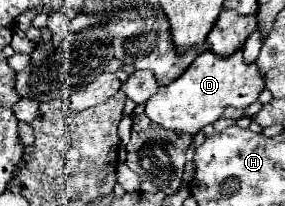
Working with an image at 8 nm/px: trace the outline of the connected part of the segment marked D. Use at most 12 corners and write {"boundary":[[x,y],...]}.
{"boundary":[[204,51],[158,87],[146,115],[196,135],[226,107],[248,107],[264,83],[242,51]]}

